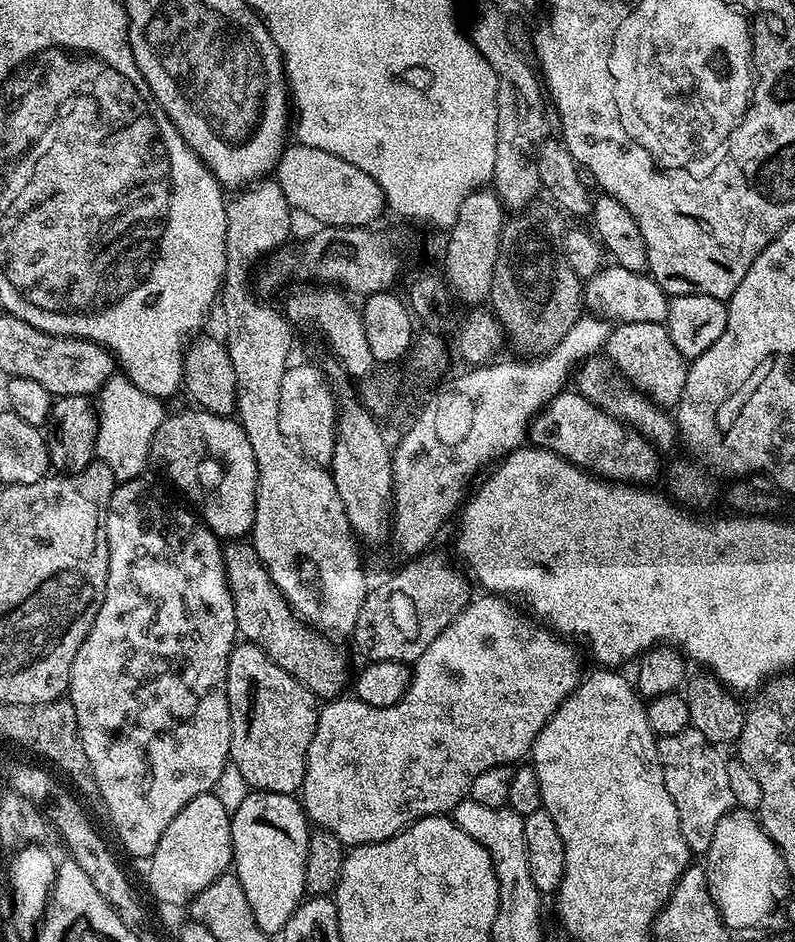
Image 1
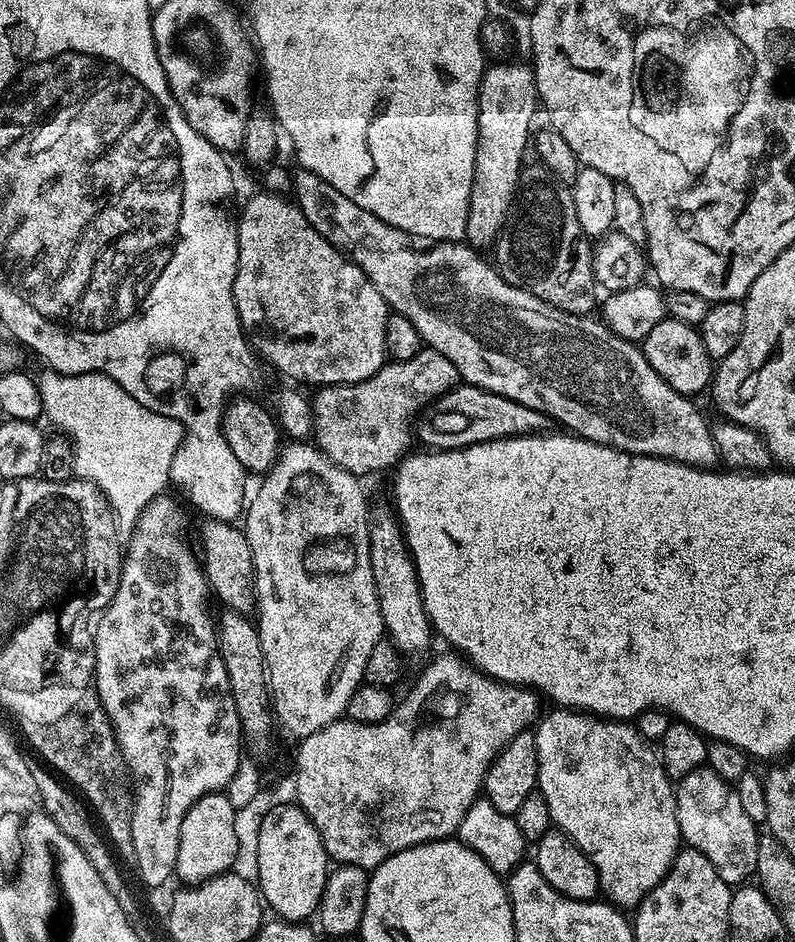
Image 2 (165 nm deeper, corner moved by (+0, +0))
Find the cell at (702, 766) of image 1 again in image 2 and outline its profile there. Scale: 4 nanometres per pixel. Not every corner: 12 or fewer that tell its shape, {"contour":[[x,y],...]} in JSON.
{"contour":[[707,766],[679,777],[681,841],[729,886],[756,871],[761,833]]}

